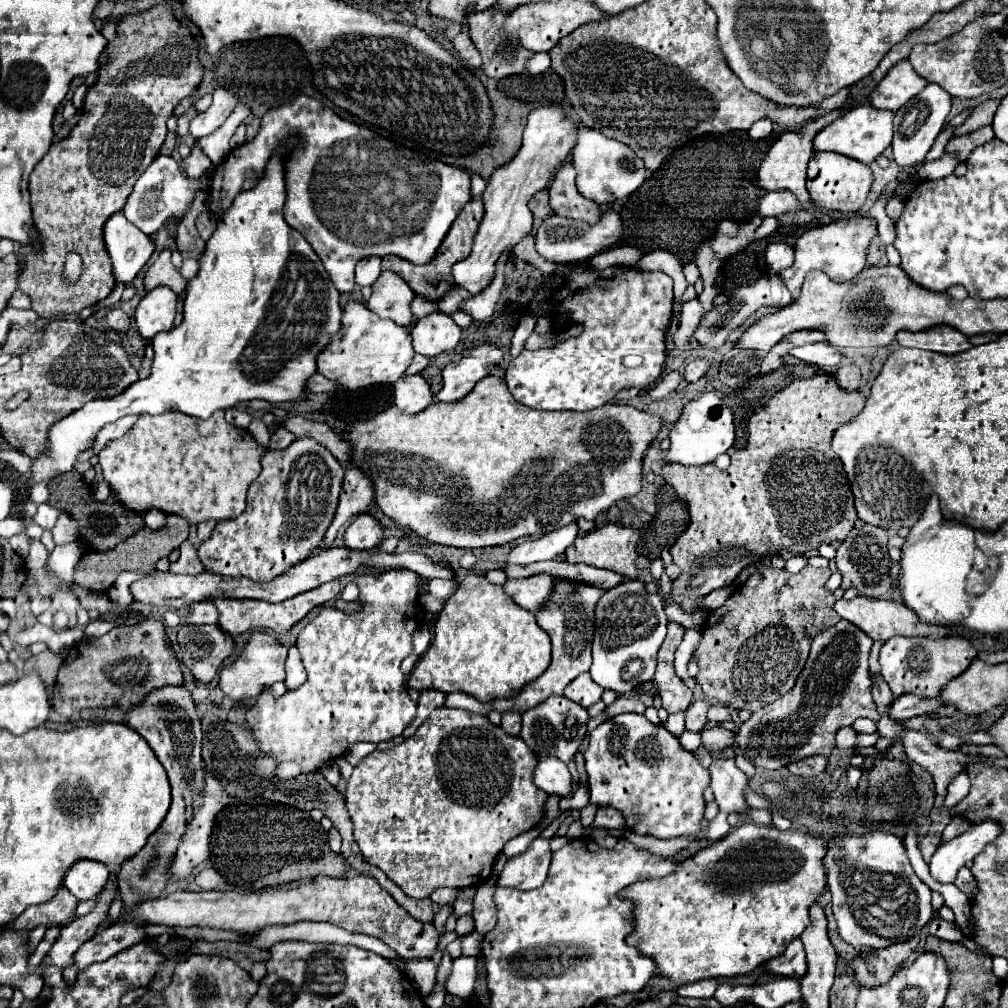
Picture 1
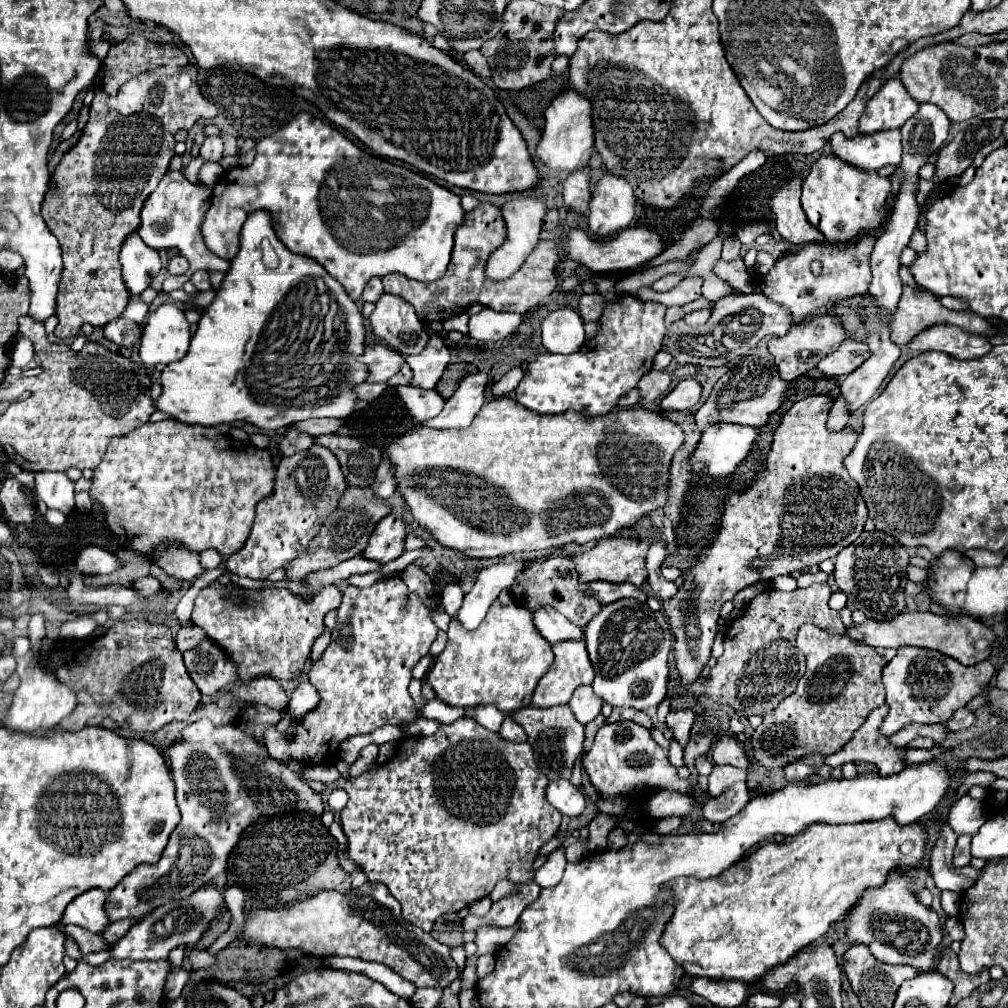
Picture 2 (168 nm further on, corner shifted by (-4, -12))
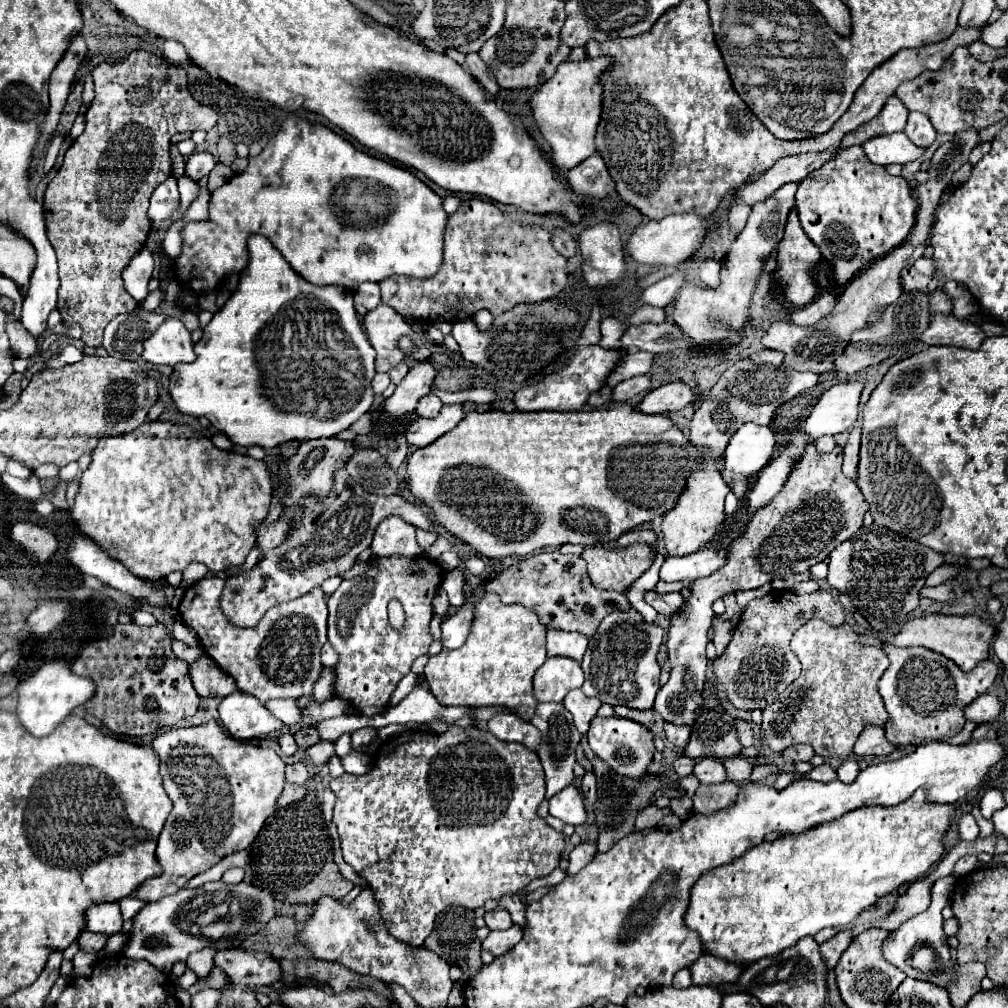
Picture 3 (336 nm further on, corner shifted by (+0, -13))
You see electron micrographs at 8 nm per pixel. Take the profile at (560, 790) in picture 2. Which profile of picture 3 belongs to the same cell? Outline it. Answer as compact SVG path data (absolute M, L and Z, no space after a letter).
M570 784L562 792L554 794L550 798L550 814L554 818L560 818L564 824L572 824L572 826L584 824L586 810L584 810L584 800L580 790L574 784Z

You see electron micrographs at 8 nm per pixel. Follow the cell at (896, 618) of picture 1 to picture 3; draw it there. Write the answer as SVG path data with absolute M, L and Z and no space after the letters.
M928 614L922 618L910 618L898 634L892 634L886 638L888 644L896 646L924 646L928 650L934 650L952 662L956 662L962 670L972 670L980 660L988 658L988 650L992 644L996 630L986 624L978 616L944 616L944 614Z

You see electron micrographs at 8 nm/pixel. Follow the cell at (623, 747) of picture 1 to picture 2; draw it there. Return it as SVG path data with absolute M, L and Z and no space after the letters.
M620 721L620 723L604 723L604 727L598 729L594 737L594 747L582 757L584 769L590 775L590 781L598 789L602 797L620 797L628 795L634 803L642 805L642 799L636 795L636 785L648 783L658 789L676 789L680 793L692 793L692 787L688 779L678 779L676 767L668 761L668 751L662 749L650 735L650 729L632 723L632 721Z

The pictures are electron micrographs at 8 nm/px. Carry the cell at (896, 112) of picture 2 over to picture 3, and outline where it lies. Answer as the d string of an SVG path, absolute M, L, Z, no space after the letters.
M890 96L884 104L884 108L880 110L878 116L874 116L872 120L868 120L866 124L862 124L860 128L848 132L842 138L842 148L854 146L854 144L862 144L864 140L870 140L874 136L880 134L892 134L898 130L904 130L906 120L908 120L908 108L900 102L898 96Z

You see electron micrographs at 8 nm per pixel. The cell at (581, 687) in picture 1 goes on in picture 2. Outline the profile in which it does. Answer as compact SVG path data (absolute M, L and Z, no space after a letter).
M582 685L574 691L572 699L570 699L570 709L574 711L576 719L586 725L590 723L592 719L596 719L600 715L600 707L602 707L602 699L594 695L592 687L590 685Z

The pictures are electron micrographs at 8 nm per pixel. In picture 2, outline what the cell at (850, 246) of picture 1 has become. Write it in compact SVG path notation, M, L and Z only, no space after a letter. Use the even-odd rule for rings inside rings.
M866 235L858 243L850 245L828 245L828 243L810 243L802 251L784 255L776 259L772 271L762 281L762 293L768 295L774 303L780 303L788 309L794 323L800 323L808 319L814 311L824 307L830 301L842 301L850 299L854 295L864 295L870 287L870 255L874 247L874 237ZM820 261L822 271L818 275L812 273L810 263Z

